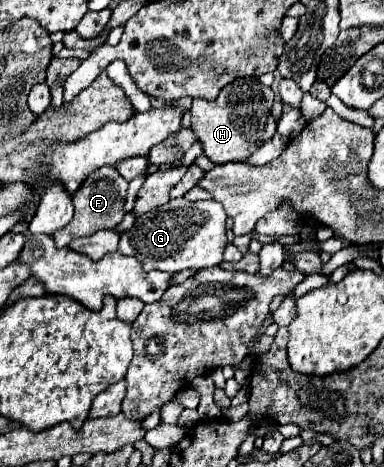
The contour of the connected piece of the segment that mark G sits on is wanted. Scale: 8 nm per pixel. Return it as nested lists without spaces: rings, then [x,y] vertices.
[[[176,198],[136,218],[134,226],[120,234],[118,252],[134,256],[146,272],[150,270],[180,272],[210,268],[222,262],[222,252],[224,246],[228,244],[224,224],[226,212],[218,202],[214,200],[188,202],[184,198]]]

